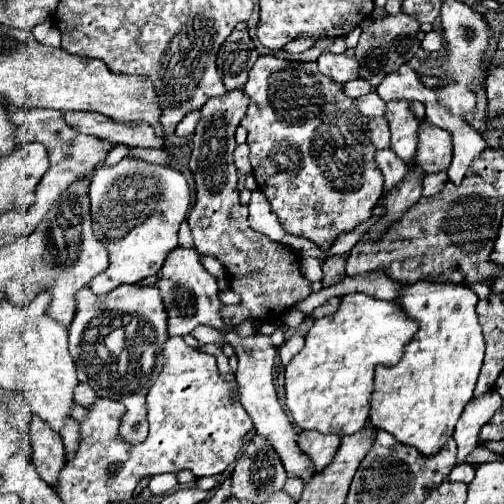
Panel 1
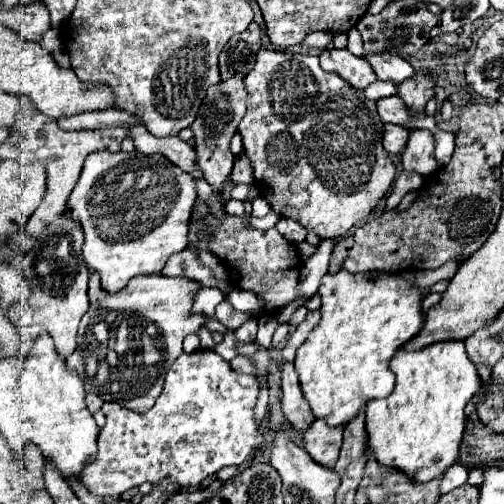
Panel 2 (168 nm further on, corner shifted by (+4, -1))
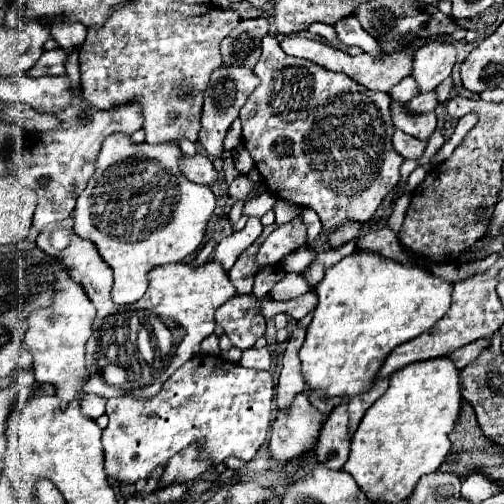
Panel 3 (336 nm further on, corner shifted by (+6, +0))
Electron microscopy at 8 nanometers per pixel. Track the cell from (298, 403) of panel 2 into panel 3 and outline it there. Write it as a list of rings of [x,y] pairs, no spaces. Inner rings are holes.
[[[306,393],[296,395],[288,413],[278,411],[270,431],[270,457],[274,463],[290,461],[304,453],[318,435],[322,415],[310,407]]]

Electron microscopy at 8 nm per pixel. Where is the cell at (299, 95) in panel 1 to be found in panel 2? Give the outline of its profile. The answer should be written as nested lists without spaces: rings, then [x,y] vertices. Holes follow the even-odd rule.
[[[260,48],[260,52],[256,54],[256,64],[248,72],[248,76],[244,78],[244,84],[246,84],[246,90],[248,90],[248,108],[246,108],[246,116],[242,118],[242,122],[238,126],[238,132],[240,132],[242,140],[244,140],[244,154],[252,162],[254,184],[258,186],[260,196],[264,196],[268,200],[268,204],[272,206],[272,210],[280,218],[296,220],[298,224],[302,224],[306,228],[306,232],[316,232],[320,238],[342,238],[342,236],[346,236],[352,226],[356,226],[364,218],[368,218],[368,214],[378,206],[380,198],[390,190],[390,186],[392,186],[392,182],[396,178],[396,168],[394,168],[392,160],[388,160],[388,152],[382,148],[384,124],[378,118],[376,102],[364,98],[362,90],[352,88],[340,76],[334,76],[332,72],[324,72],[320,68],[320,64],[318,64],[318,56],[286,54],[286,52],[268,50],[268,48]]]

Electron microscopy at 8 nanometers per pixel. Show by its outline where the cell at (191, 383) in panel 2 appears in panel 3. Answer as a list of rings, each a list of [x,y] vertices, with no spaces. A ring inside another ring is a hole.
[[[196,355],[170,375],[162,385],[160,393],[154,397],[136,399],[126,395],[108,399],[106,415],[110,423],[102,435],[102,445],[106,451],[106,473],[118,483],[136,483],[138,479],[148,479],[160,463],[170,461],[170,457],[174,457],[180,449],[196,441],[200,443],[202,457],[210,459],[214,465],[222,463],[228,457],[240,457],[244,461],[250,461],[266,439],[268,419],[272,417],[272,395],[274,379],[270,371],[246,369],[214,355]]]

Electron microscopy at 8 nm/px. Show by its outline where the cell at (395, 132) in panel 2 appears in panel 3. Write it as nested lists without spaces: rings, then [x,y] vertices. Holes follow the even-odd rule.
[[[394,131],[394,137],[392,137],[392,143],[394,143],[394,149],[404,157],[404,159],[420,159],[428,141],[422,141],[422,139],[414,139],[402,131]]]

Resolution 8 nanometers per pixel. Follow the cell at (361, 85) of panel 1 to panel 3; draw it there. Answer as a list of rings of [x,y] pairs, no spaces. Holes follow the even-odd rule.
[[[406,77],[406,79],[402,79],[396,87],[392,87],[390,97],[396,99],[396,101],[406,103],[406,101],[414,99],[414,95],[418,95],[418,93],[420,93],[420,91],[418,91],[418,83],[414,83],[412,77]]]

